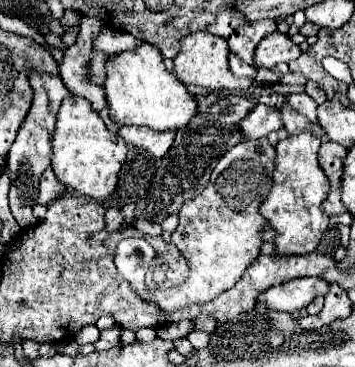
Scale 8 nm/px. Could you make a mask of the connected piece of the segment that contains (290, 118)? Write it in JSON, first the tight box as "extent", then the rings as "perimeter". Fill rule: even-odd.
{"extent":[280,102,324,138],"perimeter":[[[284,102],[280,106],[280,116],[282,116],[282,124],[288,134],[300,134],[300,132],[308,130],[308,132],[318,134],[320,138],[324,136],[324,130],[318,124],[310,124],[302,114],[296,114],[296,110],[292,110],[292,106],[288,102]]]}

